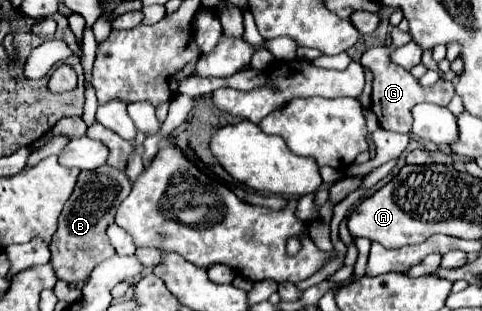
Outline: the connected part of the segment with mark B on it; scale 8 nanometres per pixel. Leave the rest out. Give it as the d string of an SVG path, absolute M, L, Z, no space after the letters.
M103 165L93 171L83 171L79 175L77 187L59 215L59 229L51 239L51 263L59 279L67 283L87 281L89 273L101 261L115 255L115 249L109 243L105 231L113 223L117 207L129 193L131 193L131 181L125 175L125 169Z

